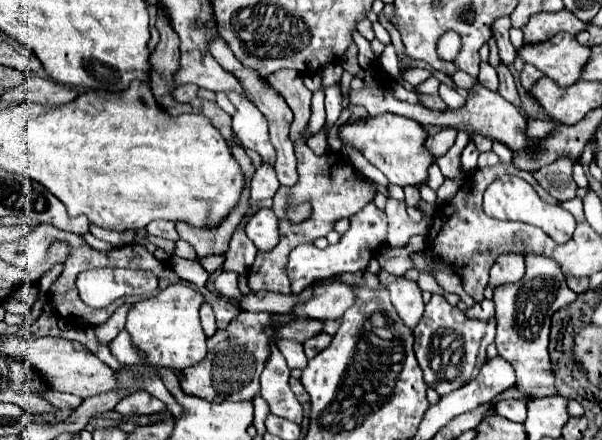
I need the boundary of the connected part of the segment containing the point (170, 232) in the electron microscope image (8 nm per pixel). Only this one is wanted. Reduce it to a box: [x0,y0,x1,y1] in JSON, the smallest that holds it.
[146,221,178,241]

